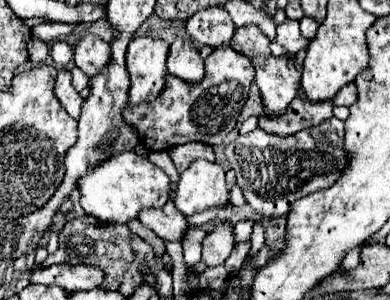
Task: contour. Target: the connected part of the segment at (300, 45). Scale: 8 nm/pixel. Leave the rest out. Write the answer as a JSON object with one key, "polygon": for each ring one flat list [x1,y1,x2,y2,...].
{"polygon":[[287,18,283,24,277,26,277,38,275,38,287,52,299,52,307,48,307,40,299,32,299,22]]}

